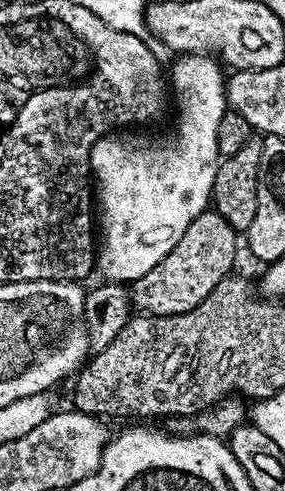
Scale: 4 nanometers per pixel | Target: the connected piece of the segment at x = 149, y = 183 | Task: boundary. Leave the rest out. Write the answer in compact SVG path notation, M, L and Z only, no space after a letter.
M187 55L173 60L174 68L169 68L168 79L172 84L172 95L178 98L178 115L182 119L211 119L211 123L178 123L174 127L174 136L167 143L157 143L150 135L126 135L130 133L107 133L100 141L96 141L96 145L90 150L90 169L92 172L93 182L96 184L96 203L102 206L102 219L100 215L100 246L96 251L96 267L100 272L103 271L105 278L111 283L133 284L134 280L144 277L144 273L148 273L148 269L152 269L152 265L160 262L164 256L172 250L180 241L180 237L184 237L184 233L188 229L188 225L192 225L192 221L196 221L196 217L200 217L200 213L207 210L211 206L212 196L214 193L214 182L216 181L216 169L220 162L218 154L218 142L216 141L216 133L218 132L218 124L214 120L220 120L225 117L228 110L226 102L226 79L222 75L223 68L219 66L213 58L206 55Z

